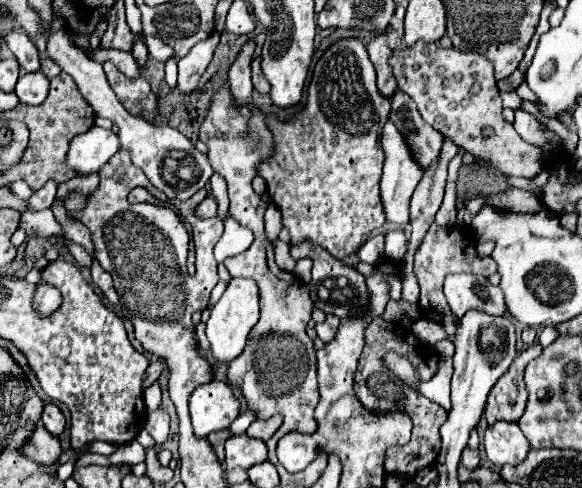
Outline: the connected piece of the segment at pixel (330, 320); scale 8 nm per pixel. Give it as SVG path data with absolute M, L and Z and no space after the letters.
M327 316L327 320L323 324L317 324L315 330L317 330L317 336L323 340L323 342L331 342L331 338L335 338L337 330L339 330L339 318L335 316Z

